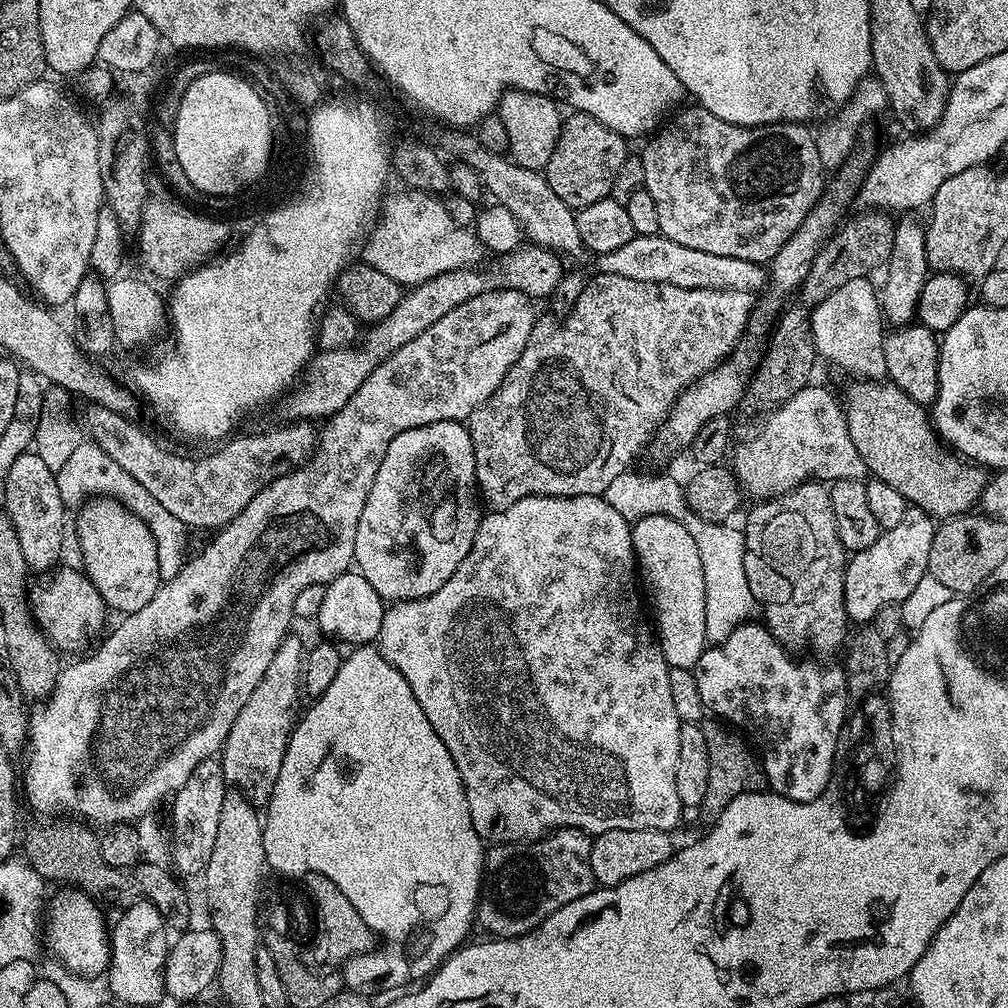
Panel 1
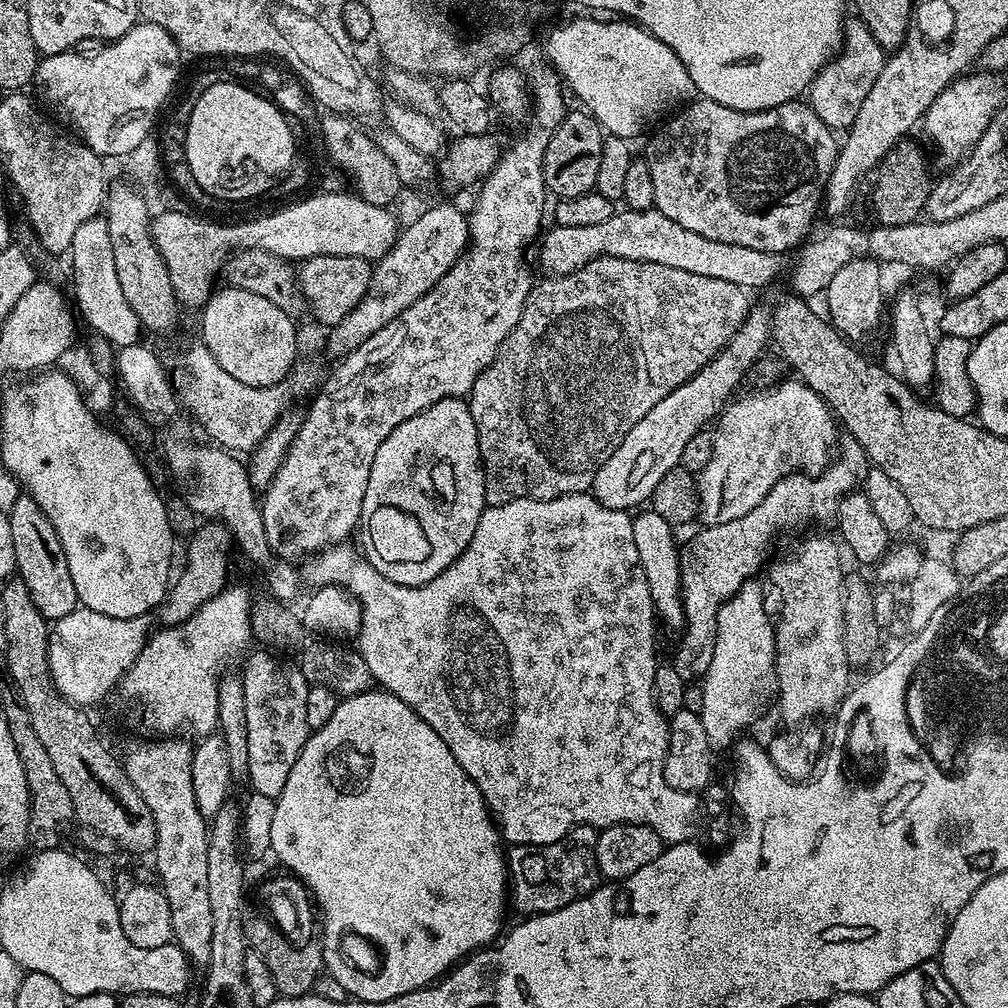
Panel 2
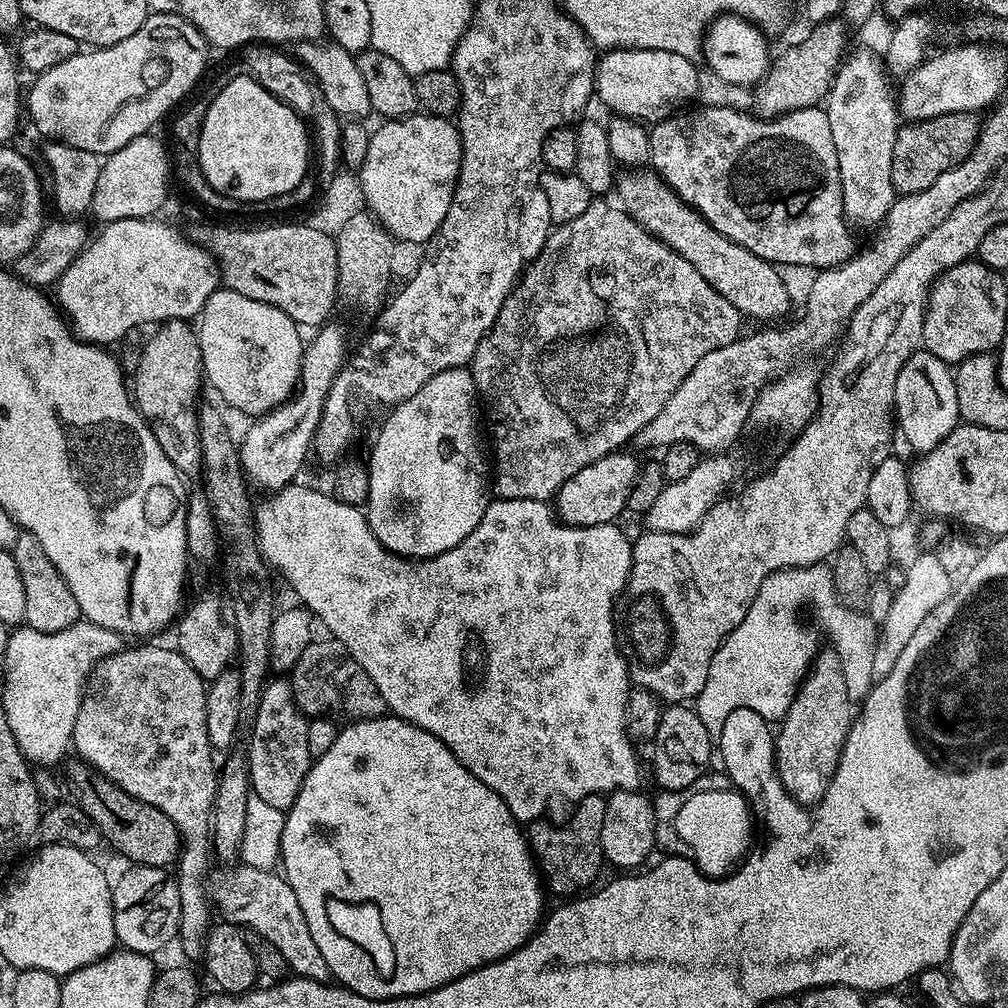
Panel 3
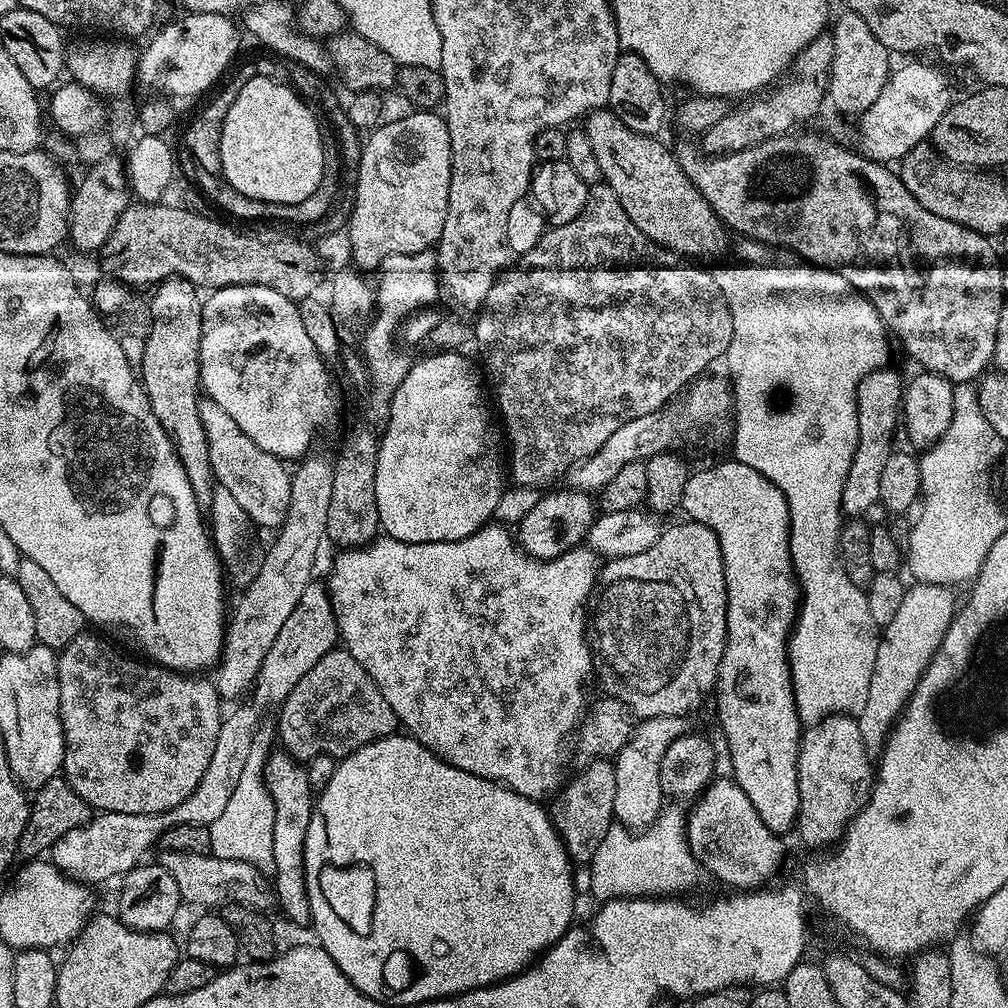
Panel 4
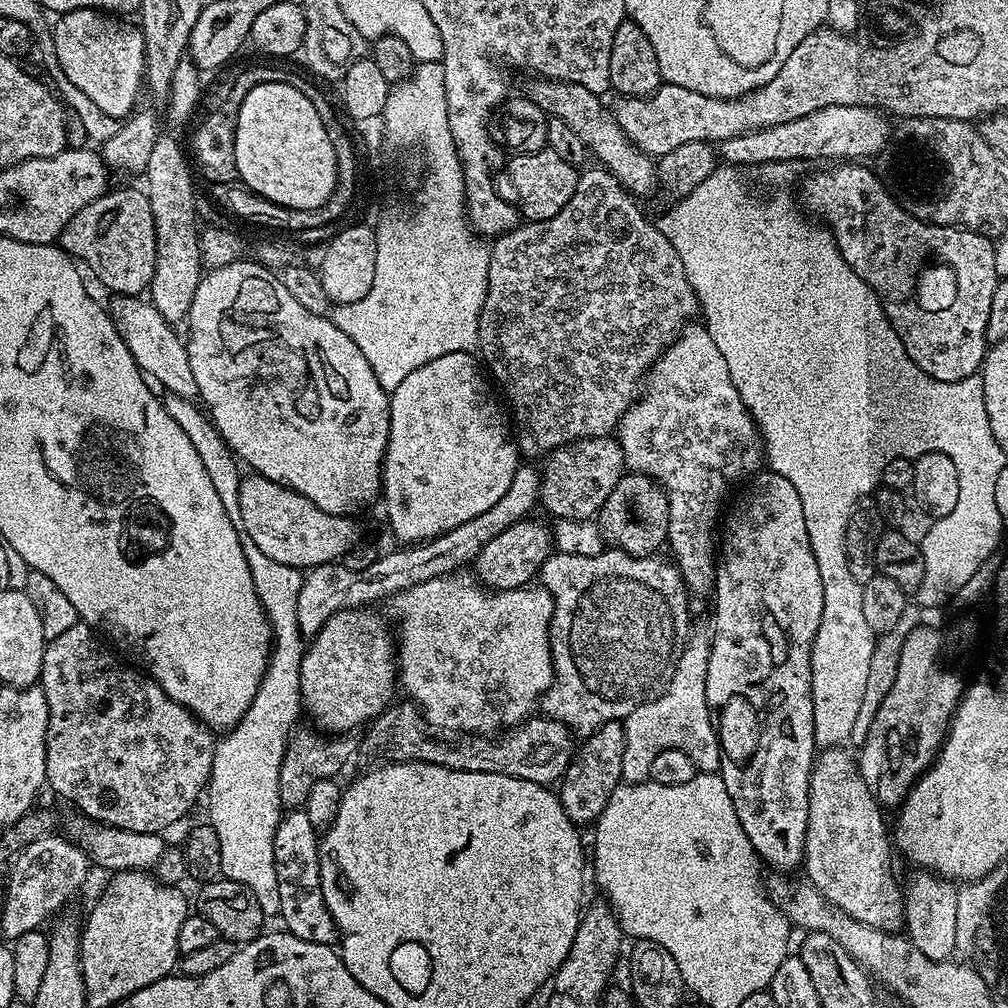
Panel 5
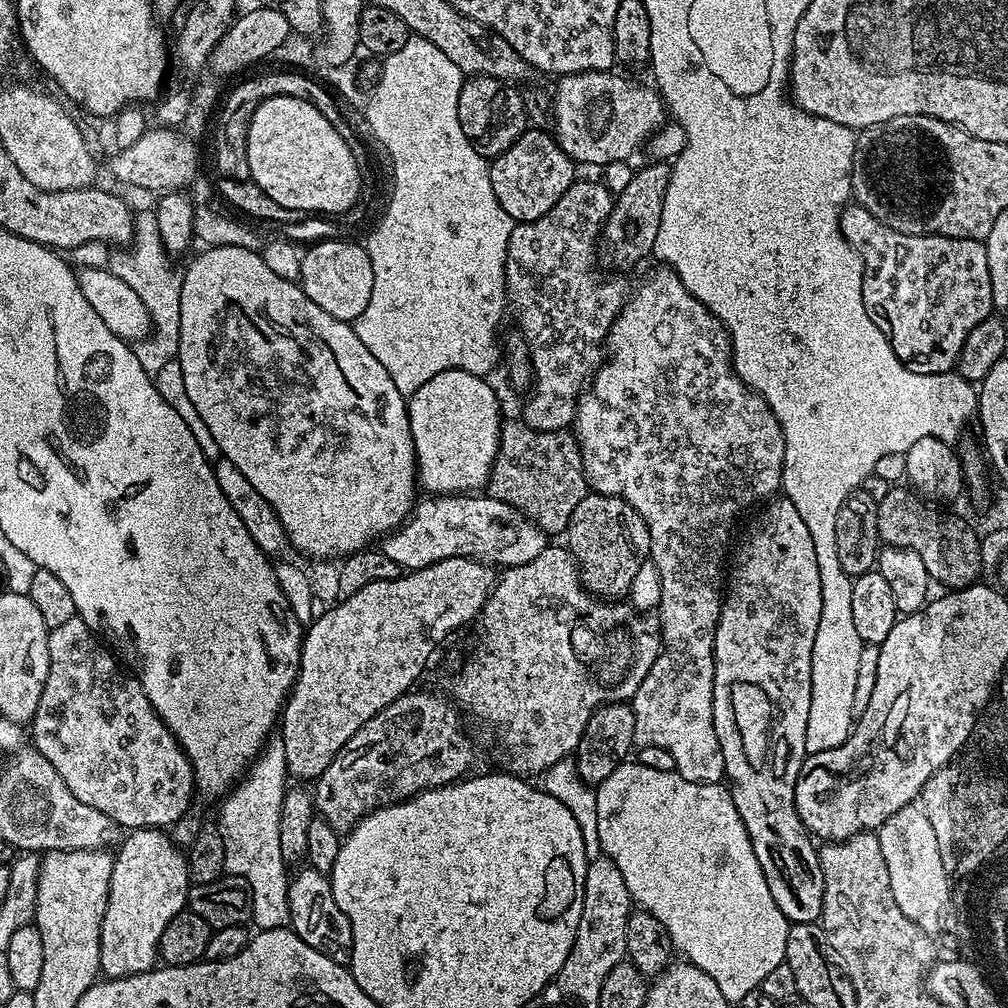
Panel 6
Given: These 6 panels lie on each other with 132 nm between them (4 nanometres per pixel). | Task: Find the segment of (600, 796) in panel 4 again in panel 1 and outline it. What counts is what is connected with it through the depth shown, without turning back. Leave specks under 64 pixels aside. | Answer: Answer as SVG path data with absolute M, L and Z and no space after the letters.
M557 828L546 836L527 842L492 844L484 858L484 878L476 920L492 938L521 936L534 930L566 902L582 898L597 887L590 870L593 837L580 828Z

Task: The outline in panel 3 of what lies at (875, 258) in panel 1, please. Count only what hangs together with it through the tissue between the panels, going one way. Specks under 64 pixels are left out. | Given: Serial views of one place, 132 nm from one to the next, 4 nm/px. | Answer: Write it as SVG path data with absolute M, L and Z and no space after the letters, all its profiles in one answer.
M971 112L942 114L938 118L908 122L896 133L892 184L901 196L918 194L934 183L934 178L958 166L972 152L980 137L981 121Z

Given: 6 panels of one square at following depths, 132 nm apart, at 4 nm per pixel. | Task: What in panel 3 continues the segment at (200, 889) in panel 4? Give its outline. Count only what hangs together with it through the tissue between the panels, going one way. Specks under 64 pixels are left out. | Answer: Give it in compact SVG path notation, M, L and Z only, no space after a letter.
M243 862L225 868L228 868L225 872L213 871L210 876L210 900L219 919L230 924L243 926L249 932L262 934L262 938L266 938L266 942L270 942L270 946L274 946L282 953L282 958L286 958L289 969L299 979L313 980L319 984L329 983L333 979L330 966L326 966L326 958L322 958L322 950L318 950L318 945L314 943L314 938L310 934L310 926L306 926L302 906L298 906L298 898L283 875L267 868L255 868Z

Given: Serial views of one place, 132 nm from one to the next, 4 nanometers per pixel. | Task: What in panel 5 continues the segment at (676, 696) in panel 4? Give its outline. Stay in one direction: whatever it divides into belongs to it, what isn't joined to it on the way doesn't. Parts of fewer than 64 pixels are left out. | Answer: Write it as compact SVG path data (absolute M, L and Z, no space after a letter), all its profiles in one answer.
M609 547L603 552L587 556L586 554L566 554L556 552L548 557L543 566L540 567L538 577L539 583L552 595L554 610L552 611L552 625L548 627L548 637L552 647L552 685L544 692L542 697L542 708L545 708L547 719L562 722L567 728L571 728L573 733L587 738L598 726L606 722L615 720L623 721L638 706L642 706L647 700L653 700L666 690L666 686L672 677L674 667L674 657L678 652L678 643L687 641L690 636L688 632L688 600L690 593L684 579L680 576L680 570L671 559L659 560L659 555L651 556L631 556L629 552L621 552L620 549Z

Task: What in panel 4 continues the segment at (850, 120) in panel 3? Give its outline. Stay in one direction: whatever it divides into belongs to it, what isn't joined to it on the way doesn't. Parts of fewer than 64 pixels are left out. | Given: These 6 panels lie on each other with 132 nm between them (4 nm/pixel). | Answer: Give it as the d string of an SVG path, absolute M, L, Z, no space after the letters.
M844 10L841 11L841 13L841 16L838 17L837 20L835 17L834 23L830 28L834 54L826 96L830 102L832 99L833 106L836 107L842 115L858 118L867 108L874 106L878 94L882 94L882 86L886 86L890 75L890 67L888 68L890 53L887 48L882 46L882 42L878 42L878 38L874 38L874 34L870 31L870 26L866 26L866 22L862 22L862 18L858 18L856 12Z

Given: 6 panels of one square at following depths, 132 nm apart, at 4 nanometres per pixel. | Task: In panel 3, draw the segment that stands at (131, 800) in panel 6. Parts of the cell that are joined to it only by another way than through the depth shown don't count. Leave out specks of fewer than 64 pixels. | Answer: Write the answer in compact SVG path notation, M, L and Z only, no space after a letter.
M152 642L137 643L140 644L137 648L126 646L113 656L106 656L103 660L96 663L96 667L92 669L92 675L88 678L88 686L84 689L84 697L82 698L82 706L78 710L78 718L74 718L72 748L74 749L75 755L83 760L84 763L89 764L95 772L101 772L110 783L118 785L126 794L130 794L134 798L138 798L142 802L146 802L150 806L162 810L162 814L166 814L166 818L170 818L170 822L174 822L174 826L178 826L181 843L180 858L174 865L174 879L177 884L178 897L181 903L178 943L180 942L180 948L184 951L186 959L199 961L204 954L204 939L208 936L209 927L214 920L214 908L210 903L210 888L206 881L210 876L208 856L210 860L210 829L212 827L212 807L214 806L214 798L216 797L218 760L215 760L217 757L214 755L210 736L206 734L206 694L208 693L208 689L205 680L198 674L198 670L194 670L194 666L190 666L190 662L186 662L186 658L182 658L182 654L176 651L175 647L168 646L168 648L163 648L160 644L148 643Z

